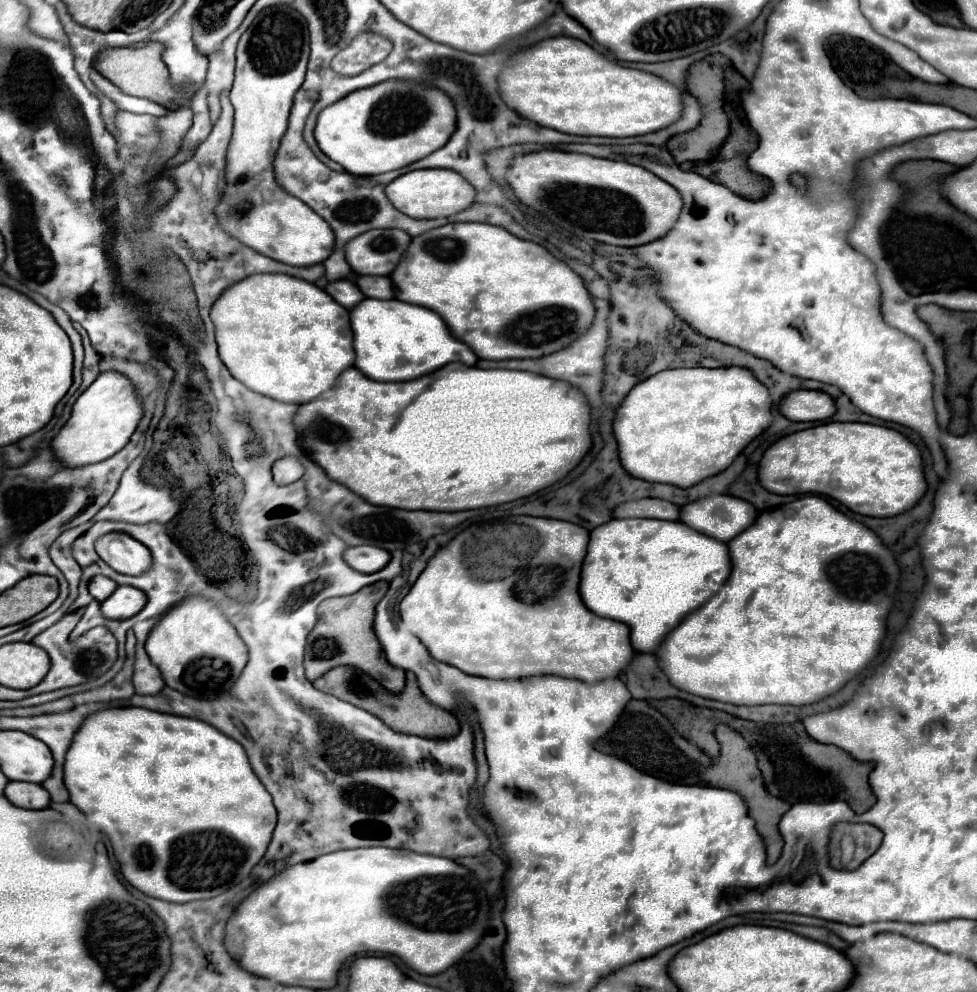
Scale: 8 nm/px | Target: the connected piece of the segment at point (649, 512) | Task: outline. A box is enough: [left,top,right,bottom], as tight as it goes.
[614,498,680,520]

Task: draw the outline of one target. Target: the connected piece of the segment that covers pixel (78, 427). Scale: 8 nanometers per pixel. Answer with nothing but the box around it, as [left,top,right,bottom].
[52,370,144,464]

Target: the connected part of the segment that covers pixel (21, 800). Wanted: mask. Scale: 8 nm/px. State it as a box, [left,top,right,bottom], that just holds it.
[4,782,50,810]

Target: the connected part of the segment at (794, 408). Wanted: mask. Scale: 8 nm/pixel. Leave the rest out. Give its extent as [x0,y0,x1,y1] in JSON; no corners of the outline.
[780,390,836,422]

